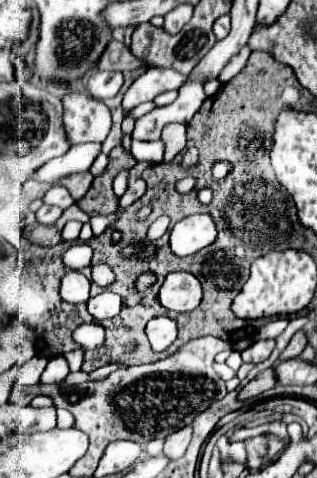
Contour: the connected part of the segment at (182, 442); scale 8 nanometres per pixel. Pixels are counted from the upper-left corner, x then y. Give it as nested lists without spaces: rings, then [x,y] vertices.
[[[187,425],[187,427],[183,427],[183,429],[175,431],[175,433],[171,433],[171,435],[167,437],[167,441],[165,441],[163,453],[165,453],[169,459],[173,459],[173,461],[179,459],[179,457],[185,453],[185,449],[187,449],[187,445],[189,445],[189,441],[191,441],[191,435],[193,435],[191,425]]]

